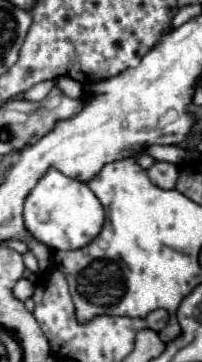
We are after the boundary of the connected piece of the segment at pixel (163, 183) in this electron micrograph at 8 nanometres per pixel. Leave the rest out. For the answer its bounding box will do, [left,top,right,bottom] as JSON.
[148,161,180,189]

